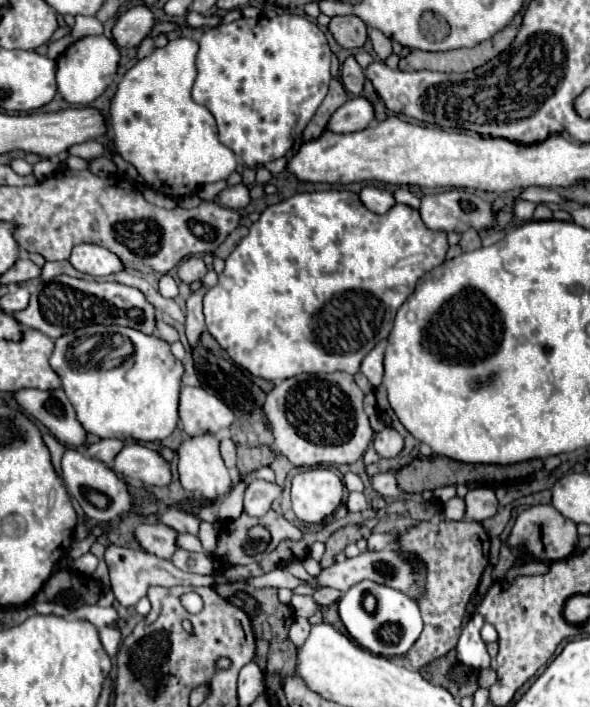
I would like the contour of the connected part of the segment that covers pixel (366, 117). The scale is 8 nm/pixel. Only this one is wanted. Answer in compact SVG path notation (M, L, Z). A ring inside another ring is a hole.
M355 96L347 100L329 120L327 130L337 132L337 134L347 134L347 132L359 132L367 128L375 120L373 106L367 98Z

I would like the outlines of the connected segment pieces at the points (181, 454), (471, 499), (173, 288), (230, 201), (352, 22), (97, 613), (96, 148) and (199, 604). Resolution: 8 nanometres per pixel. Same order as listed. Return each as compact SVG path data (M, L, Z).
M205 432L203 436L193 436L181 442L181 446L177 448L177 472L179 472L179 482L185 490L191 492L201 492L207 500L217 500L221 496L225 496L227 492L231 492L231 476L227 466L223 464L223 458L219 454L219 438L211 432Z
M471 488L465 496L465 504L467 518L473 518L475 522L491 518L497 512L497 498L491 488Z
M169 274L161 276L161 280L159 280L159 292L161 292L165 298L175 298L175 296L179 294L177 282L173 280L173 276L169 276Z
M245 184L229 186L217 198L219 204L223 204L223 206L227 206L231 210L243 210L249 204L249 200L251 200L251 196L249 196L249 188Z
M335 16L329 22L329 32L343 48L361 48L367 40L367 26L357 16Z
M95 604L95 606L81 606L81 608L77 608L73 616L75 616L75 618L89 620L89 622L95 624L97 628L101 628L101 626L115 624L115 620L117 620L117 610L115 610L115 608L103 608L103 606L99 606L99 604Z
M87 140L83 144L75 144L69 148L69 154L73 156L81 156L81 158L87 158L87 160L93 160L93 158L101 158L105 156L105 148L101 142L97 140Z
M187 593L181 596L181 604L189 613L198 613L203 608L203 601L196 593Z

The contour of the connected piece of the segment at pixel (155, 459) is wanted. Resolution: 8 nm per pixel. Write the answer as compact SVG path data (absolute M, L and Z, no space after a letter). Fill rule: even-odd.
M125 444L125 448L115 456L113 470L151 486L167 486L171 482L169 464L159 456L159 452L149 450L143 444Z

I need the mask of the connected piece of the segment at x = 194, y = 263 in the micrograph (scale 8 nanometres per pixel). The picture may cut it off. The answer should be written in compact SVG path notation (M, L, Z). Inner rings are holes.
M191 256L177 266L177 278L185 284L201 280L205 276L205 272L207 272L207 268L205 268L205 262L201 256Z

